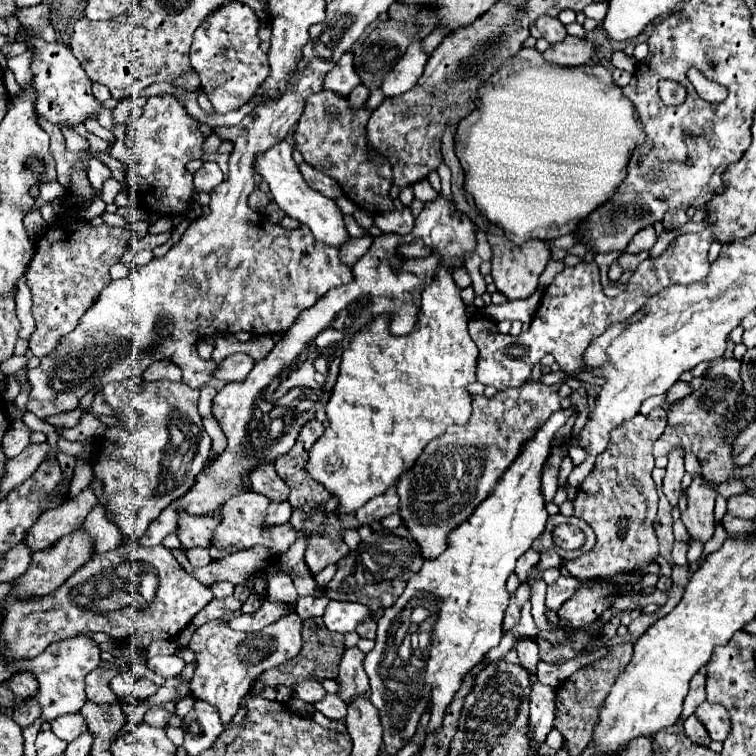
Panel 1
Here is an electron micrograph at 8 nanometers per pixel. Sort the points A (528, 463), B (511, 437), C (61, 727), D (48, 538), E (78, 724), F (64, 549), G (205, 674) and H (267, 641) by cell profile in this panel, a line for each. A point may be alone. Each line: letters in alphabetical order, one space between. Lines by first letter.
A
B
C E
D
F
G H

